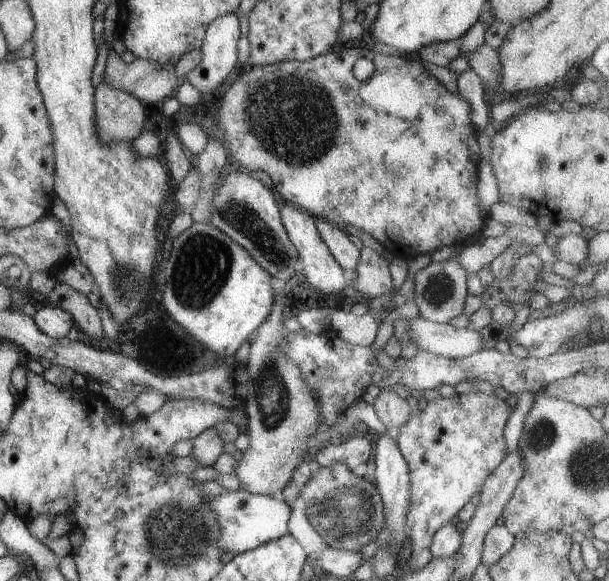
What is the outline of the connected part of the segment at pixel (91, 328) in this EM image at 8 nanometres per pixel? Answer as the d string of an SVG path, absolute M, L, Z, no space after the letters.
M58 283L47 296L47 301L55 307L60 307L70 313L74 319L74 325L91 339L103 339L103 327L98 309L89 303L86 295Z

